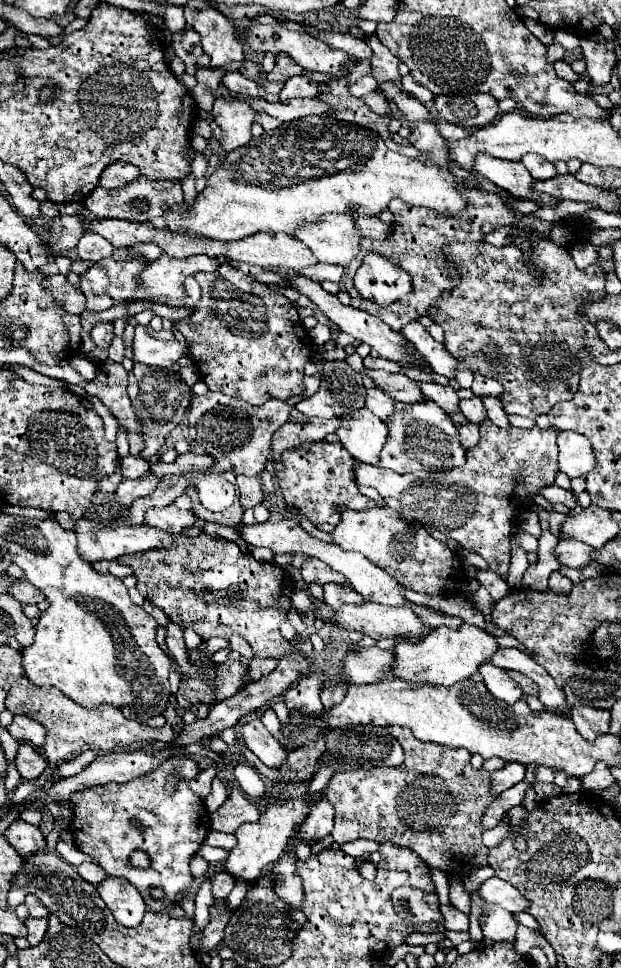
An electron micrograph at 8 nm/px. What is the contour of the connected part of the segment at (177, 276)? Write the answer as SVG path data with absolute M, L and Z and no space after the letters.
M162 255L160 259L146 265L146 269L138 275L138 289L128 303L136 301L152 301L154 297L172 297L182 299L182 281L188 275L198 271L214 271L220 263L206 255L194 255L186 259L172 259Z

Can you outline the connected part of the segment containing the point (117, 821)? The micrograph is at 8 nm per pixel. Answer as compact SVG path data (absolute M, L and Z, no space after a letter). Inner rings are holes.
M174 755L166 759L158 769L128 781L126 785L106 783L96 785L92 789L82 789L70 795L74 805L74 815L70 821L70 833L74 837L76 847L94 857L100 867L110 877L126 877L140 891L150 911L168 911L172 905L180 903L182 897L188 895L194 883L190 873L190 859L200 849L210 831L210 817L202 799L180 781L176 785L174 795L164 793L164 783L168 773L176 771L184 779L196 777L196 763L186 755ZM142 849L150 855L152 865L148 869L134 869L128 861L130 853ZM158 885L164 889L166 899L156 901L150 897L150 887Z

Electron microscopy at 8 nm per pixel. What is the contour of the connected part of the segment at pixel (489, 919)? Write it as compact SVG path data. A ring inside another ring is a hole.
M482 903L480 917L484 917L480 927L486 939L492 939L492 941L514 941L516 939L518 923L514 921L512 913L506 913L506 909L498 905Z

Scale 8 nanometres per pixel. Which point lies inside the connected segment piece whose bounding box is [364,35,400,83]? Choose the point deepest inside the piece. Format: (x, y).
(384, 65)

